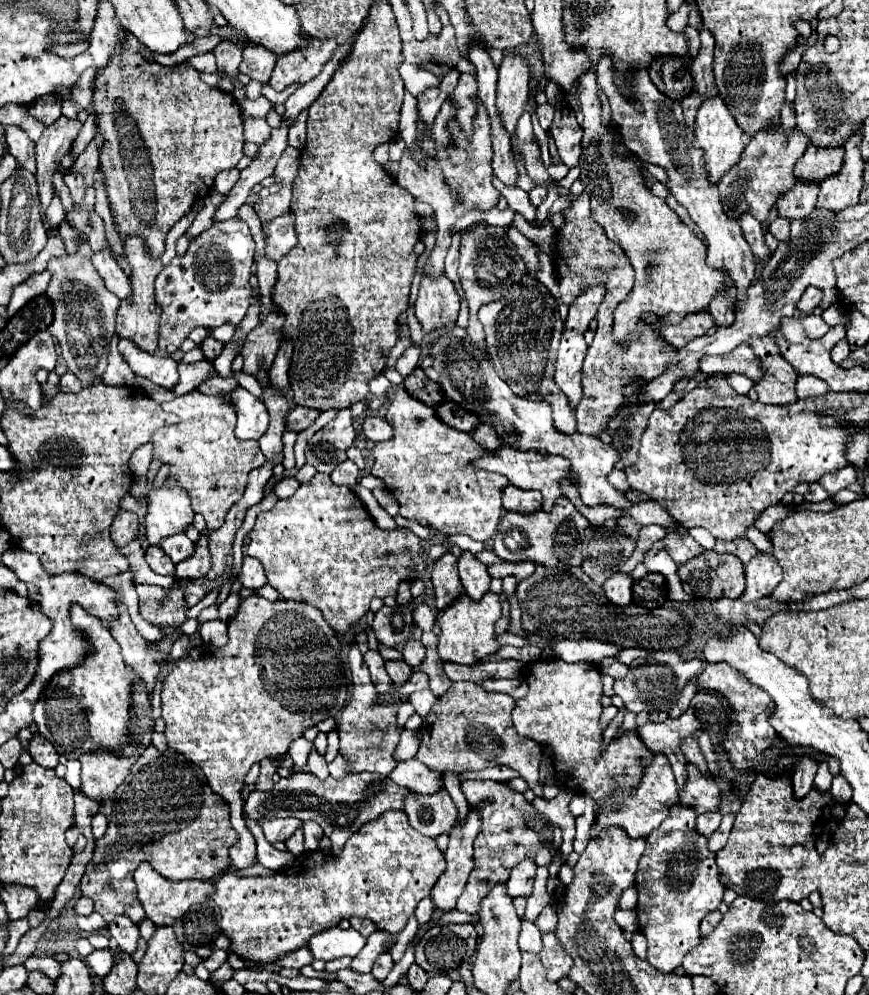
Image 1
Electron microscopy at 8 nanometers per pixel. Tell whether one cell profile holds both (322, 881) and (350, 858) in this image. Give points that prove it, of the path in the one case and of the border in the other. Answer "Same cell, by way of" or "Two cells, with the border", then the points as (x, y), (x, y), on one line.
Same cell, by way of (337, 874)

